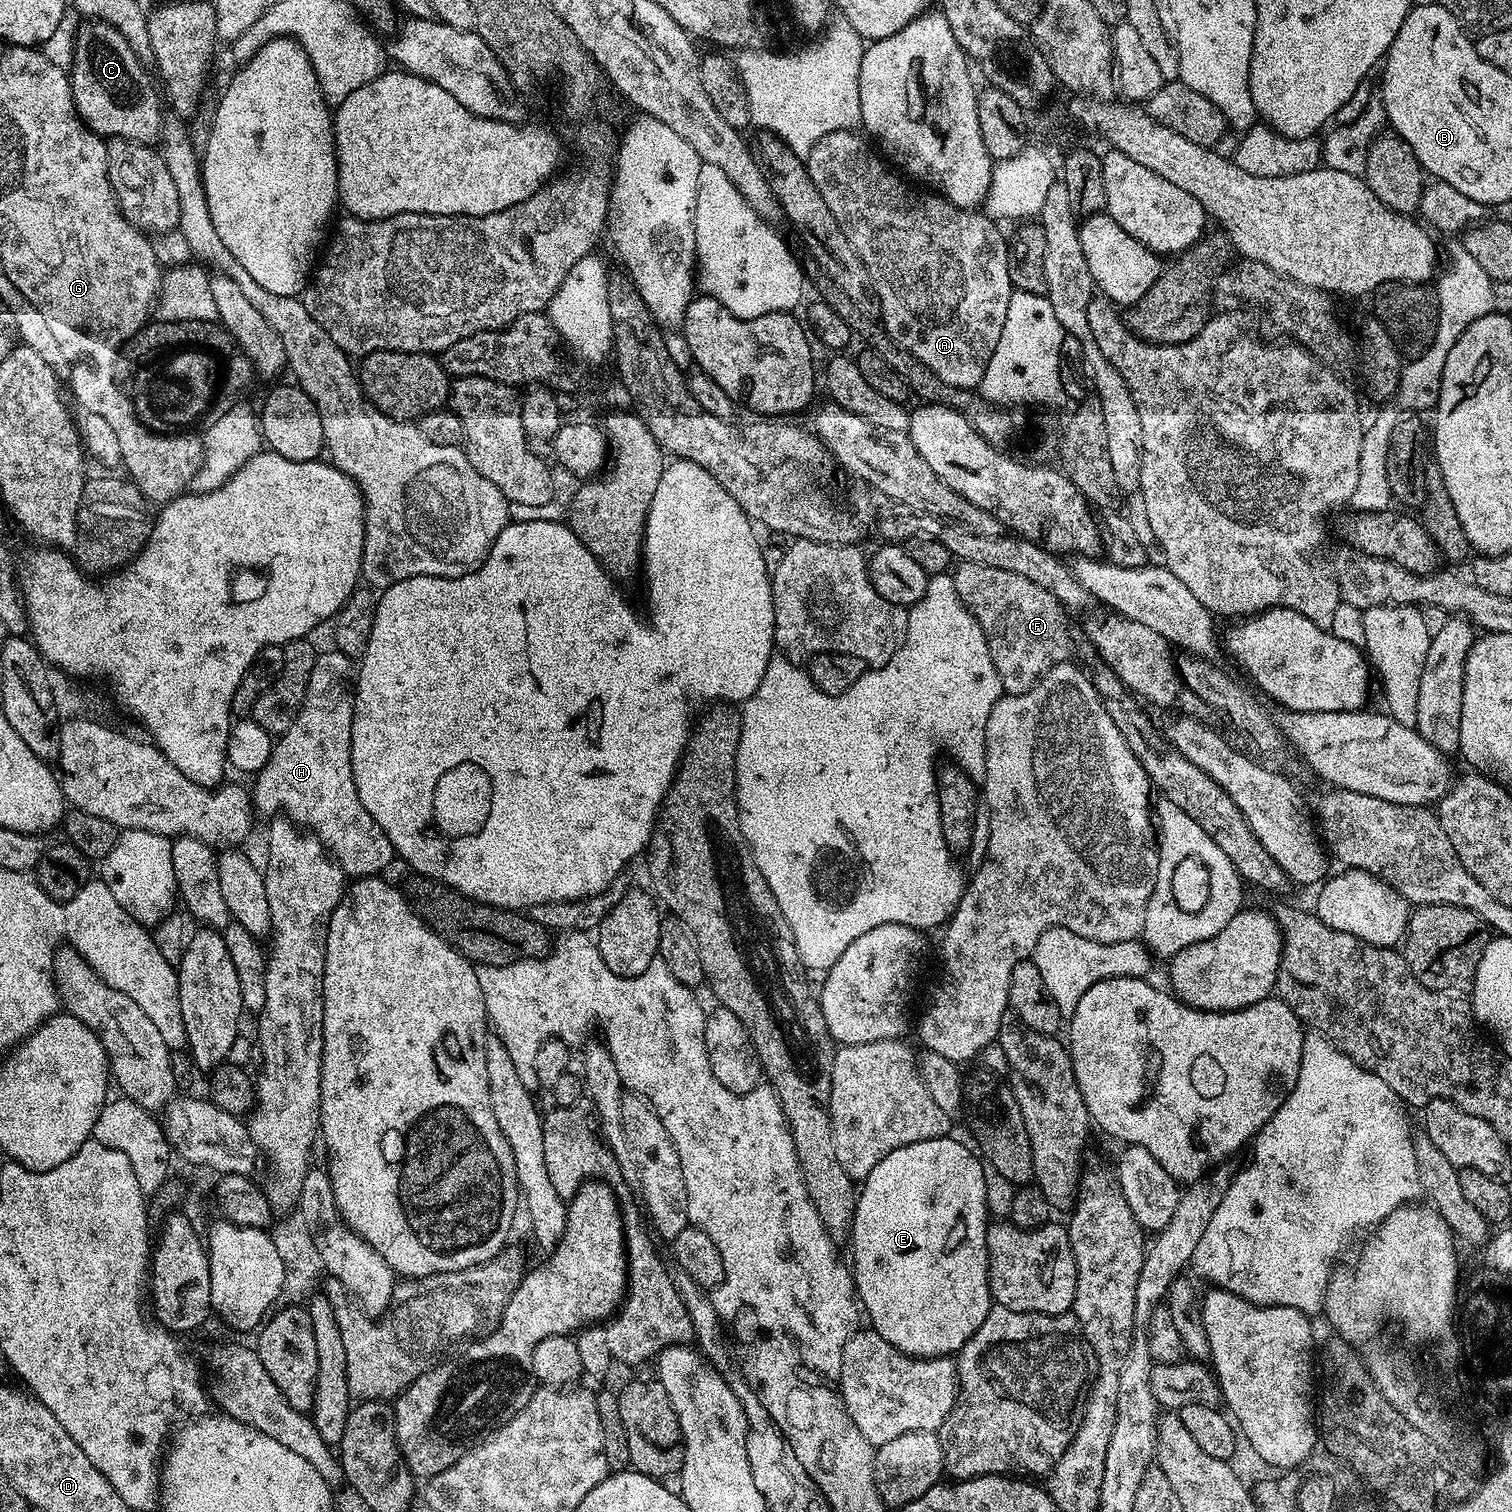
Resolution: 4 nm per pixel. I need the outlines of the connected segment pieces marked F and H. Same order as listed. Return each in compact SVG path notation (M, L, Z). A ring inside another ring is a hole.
M960 562L952 577L955 592L986 634L991 662L1007 695L1028 692L1054 665L1071 659L1070 616L1048 590L1020 574L968 562Z
M335 650L321 651L316 658L314 670L310 670L310 682L306 690L304 708L294 718L290 730L279 733L272 746L272 757L261 772L255 773L256 789L250 795L255 807L268 814L282 811L302 826L307 826L330 849L345 877L380 876L394 855L390 838L370 818L362 798L358 798L358 786L354 786L354 770L350 762L350 734L354 722L354 660L353 657Z

